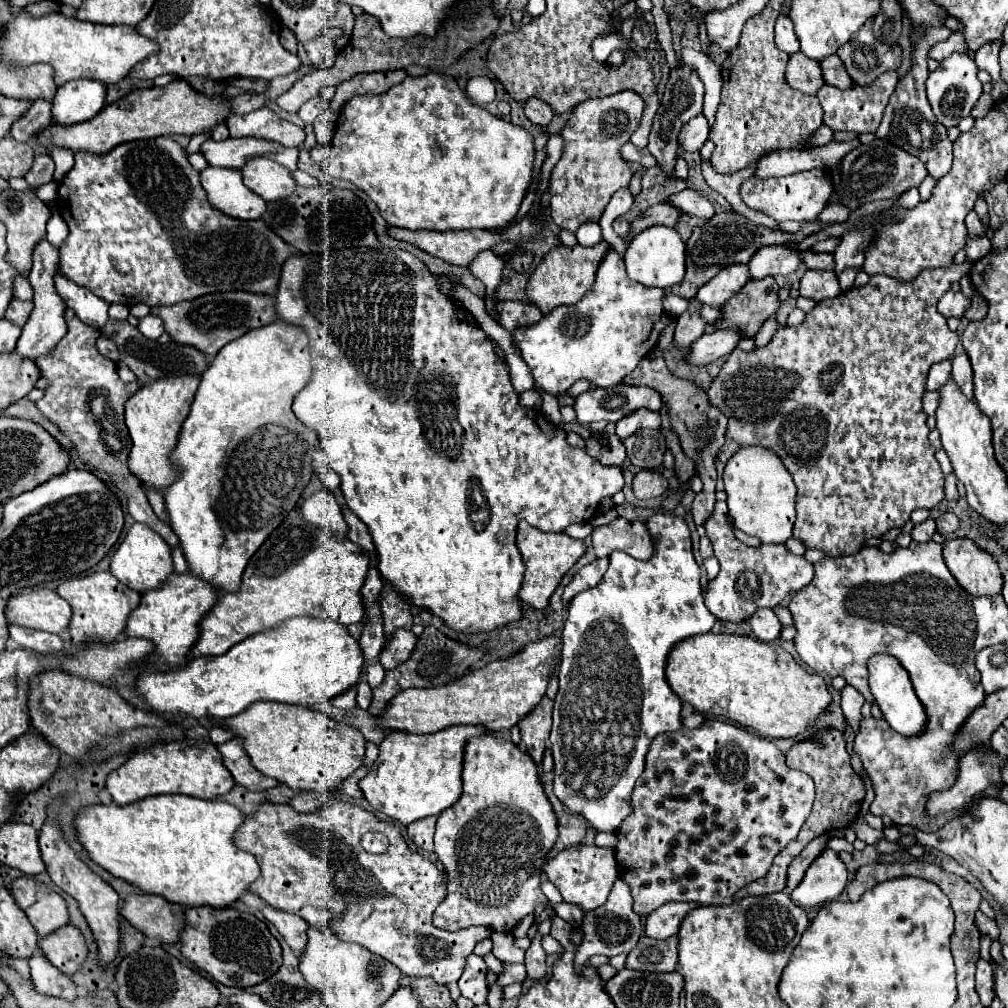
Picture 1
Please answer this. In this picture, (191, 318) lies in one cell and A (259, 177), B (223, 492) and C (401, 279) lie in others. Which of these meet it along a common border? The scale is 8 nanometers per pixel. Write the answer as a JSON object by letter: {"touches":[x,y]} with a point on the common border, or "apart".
{"A":"apart","B":{"touches":[242,335]},"C":{"touches":[274,308]}}

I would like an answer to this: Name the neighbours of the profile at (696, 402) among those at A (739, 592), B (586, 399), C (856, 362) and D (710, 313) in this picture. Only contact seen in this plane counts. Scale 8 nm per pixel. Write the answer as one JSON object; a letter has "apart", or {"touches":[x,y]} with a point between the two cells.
{"A":{"touches":[711,514]},"B":{"touches":[647,387]},"C":{"touches":[719,409]},"D":"apart"}

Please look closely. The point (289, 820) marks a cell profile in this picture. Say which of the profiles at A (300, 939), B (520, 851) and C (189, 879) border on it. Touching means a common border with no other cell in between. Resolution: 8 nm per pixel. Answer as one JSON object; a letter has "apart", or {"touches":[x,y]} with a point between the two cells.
{"A":{"touches":[289,912]},"B":{"touches":[442,901]},"C":{"touches":[247,852]}}

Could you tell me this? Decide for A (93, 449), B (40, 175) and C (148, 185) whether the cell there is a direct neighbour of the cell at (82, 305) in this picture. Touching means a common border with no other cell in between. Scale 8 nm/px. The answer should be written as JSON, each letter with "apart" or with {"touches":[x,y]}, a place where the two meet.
{"A":{"touches":[81,320]},"B":"apart","C":{"touches":[84,286]}}

